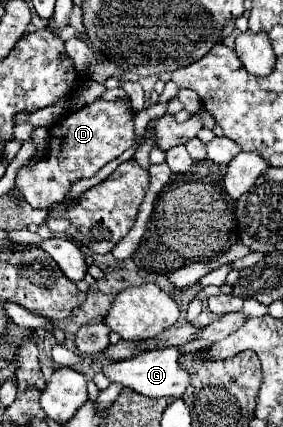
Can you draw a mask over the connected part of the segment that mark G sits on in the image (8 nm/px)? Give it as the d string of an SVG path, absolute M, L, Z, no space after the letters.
M169 347L168 350L148 350L148 354L140 354L130 360L106 364L102 372L110 382L130 388L136 394L142 394L148 398L162 398L162 396L180 398L188 388L188 372L178 364L178 356L180 352L176 347Z

